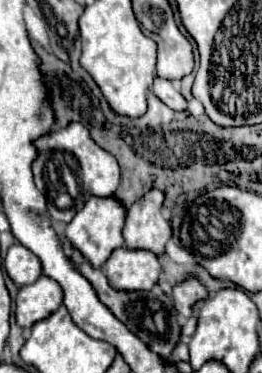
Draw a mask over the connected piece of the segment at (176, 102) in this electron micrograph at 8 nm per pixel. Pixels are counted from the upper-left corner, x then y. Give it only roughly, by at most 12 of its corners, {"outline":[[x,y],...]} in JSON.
{"outline":[[155,79],[153,93],[171,109],[187,111],[181,81]]}

